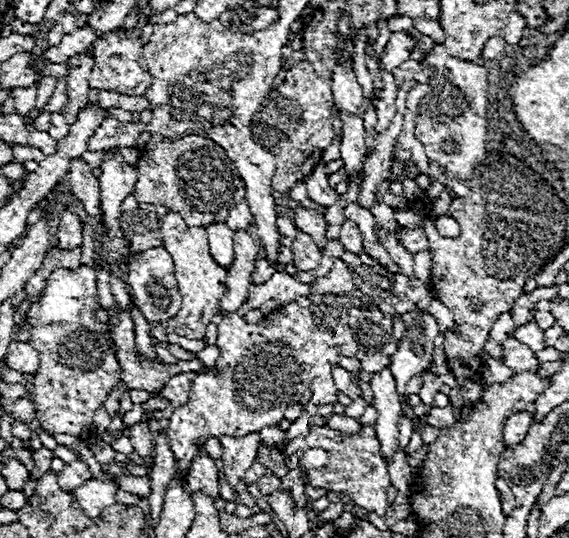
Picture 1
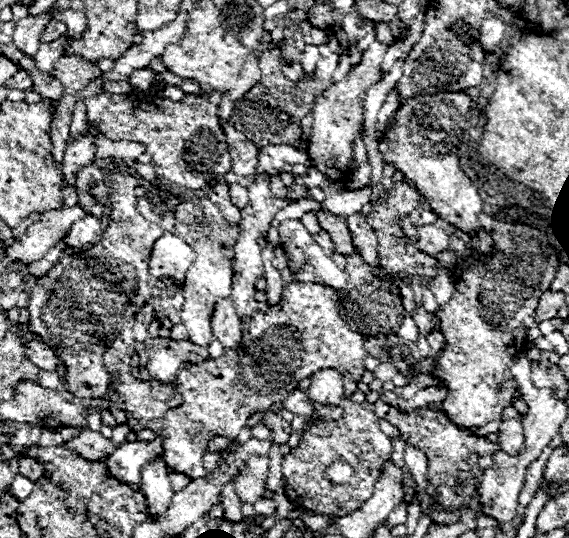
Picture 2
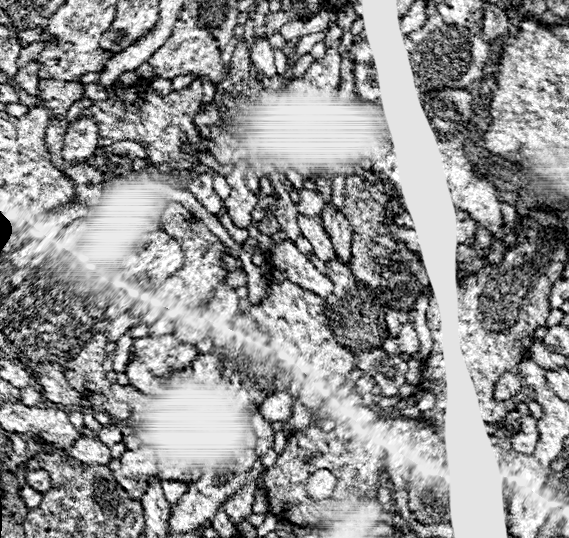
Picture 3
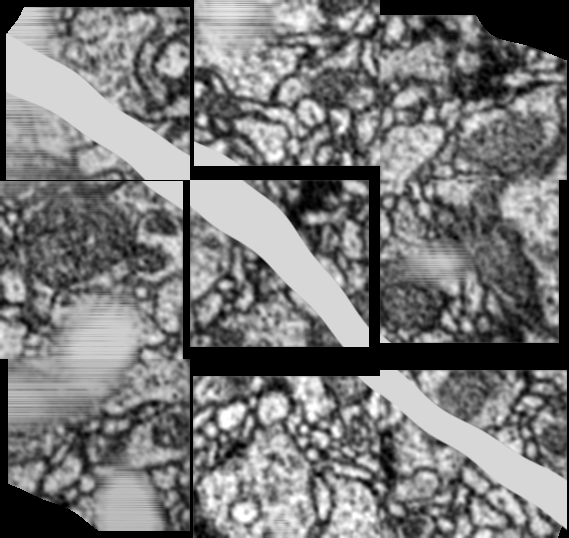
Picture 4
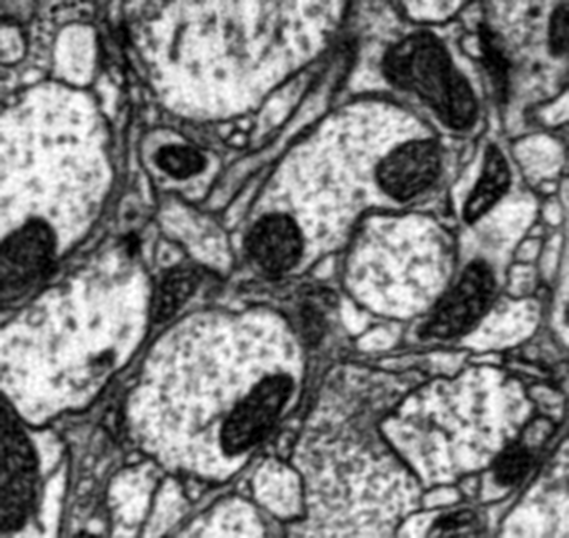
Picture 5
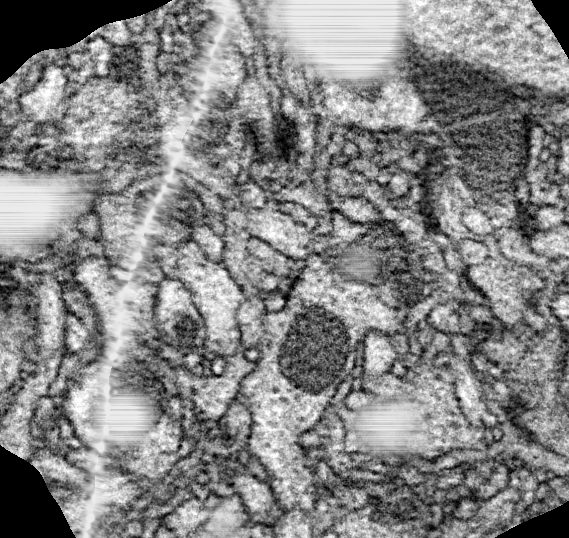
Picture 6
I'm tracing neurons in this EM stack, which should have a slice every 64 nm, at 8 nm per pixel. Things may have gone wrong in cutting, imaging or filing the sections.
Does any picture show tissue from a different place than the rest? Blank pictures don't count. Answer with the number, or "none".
5

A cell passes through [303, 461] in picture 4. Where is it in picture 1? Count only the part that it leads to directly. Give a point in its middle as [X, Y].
[358, 468]

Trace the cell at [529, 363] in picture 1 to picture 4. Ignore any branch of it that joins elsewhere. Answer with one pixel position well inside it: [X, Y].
[481, 513]

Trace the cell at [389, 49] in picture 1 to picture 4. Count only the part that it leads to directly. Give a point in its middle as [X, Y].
[405, 149]

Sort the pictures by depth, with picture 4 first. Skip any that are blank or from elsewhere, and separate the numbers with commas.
4, 3, 2, 6, 1

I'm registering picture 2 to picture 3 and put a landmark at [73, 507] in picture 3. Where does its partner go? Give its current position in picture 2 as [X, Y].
[68, 497]

